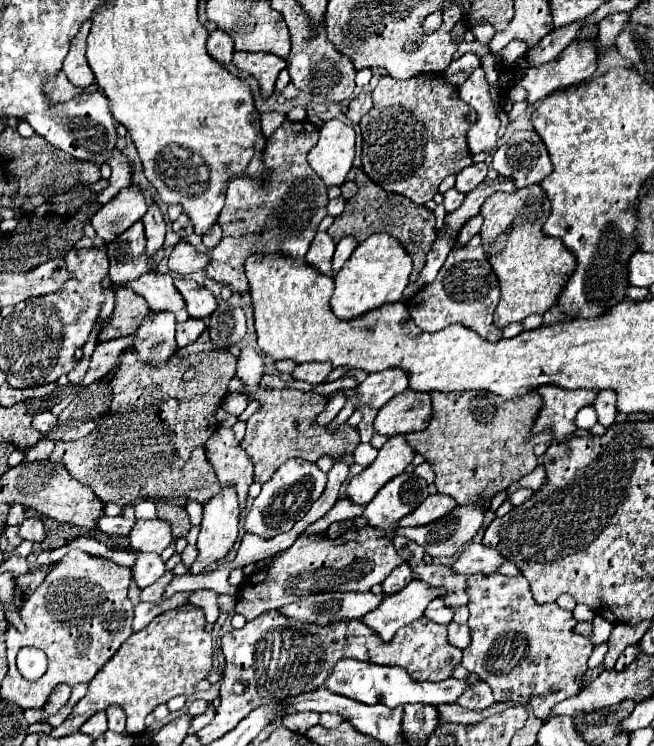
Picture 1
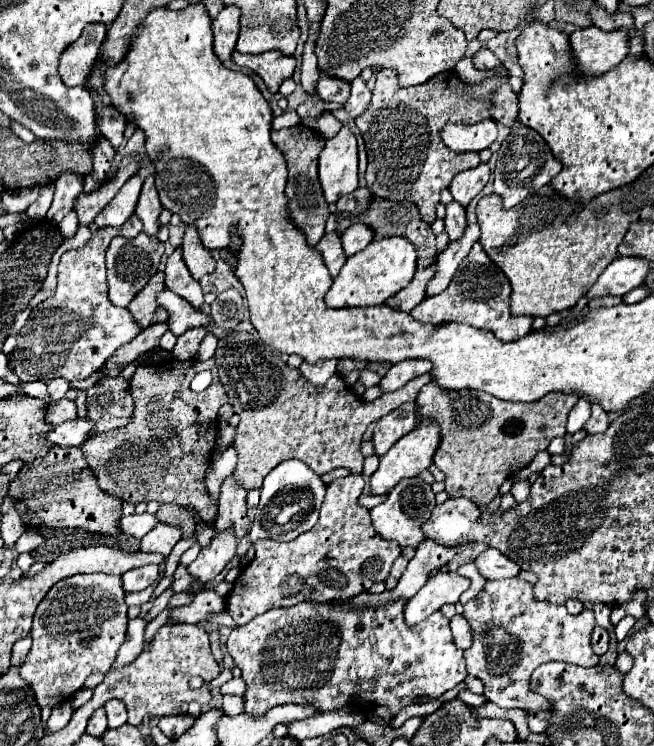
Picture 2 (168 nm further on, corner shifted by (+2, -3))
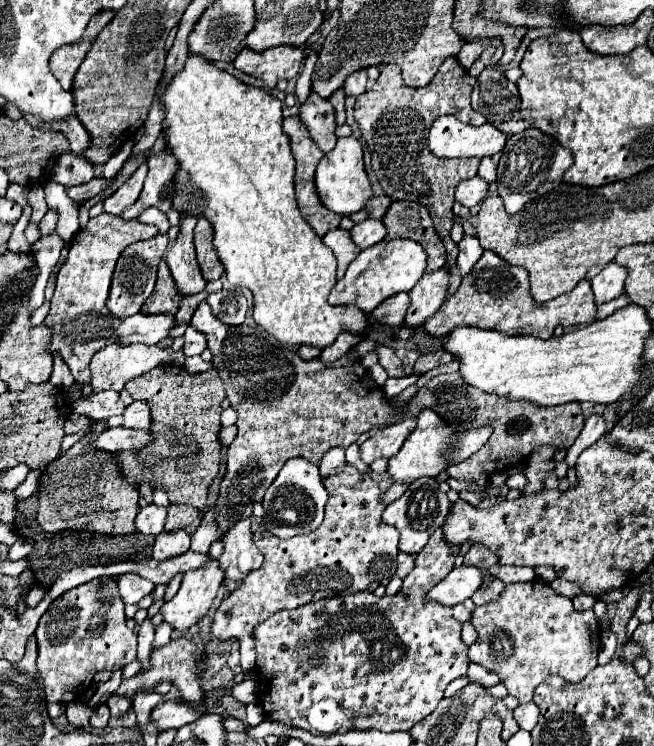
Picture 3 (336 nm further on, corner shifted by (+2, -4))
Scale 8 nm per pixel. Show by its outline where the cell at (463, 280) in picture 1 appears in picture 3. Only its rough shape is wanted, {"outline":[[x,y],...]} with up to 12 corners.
{"outline":[[484,251],[424,323],[550,339],[594,323],[590,283],[536,303],[524,267]]}

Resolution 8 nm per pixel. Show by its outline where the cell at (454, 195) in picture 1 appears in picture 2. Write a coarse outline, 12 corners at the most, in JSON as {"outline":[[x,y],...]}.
{"outline":[[446,204],[446,232],[458,240],[468,226],[464,206]]}

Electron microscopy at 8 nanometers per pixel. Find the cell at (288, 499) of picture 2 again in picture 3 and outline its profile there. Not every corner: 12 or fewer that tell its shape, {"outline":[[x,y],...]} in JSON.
{"outline":[[288,459],[264,495],[280,539],[310,533],[328,493],[318,463]]}

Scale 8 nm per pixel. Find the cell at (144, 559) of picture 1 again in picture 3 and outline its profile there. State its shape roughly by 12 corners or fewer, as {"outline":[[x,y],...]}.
{"outline":[[126,573],[118,577],[122,601],[138,603],[154,591],[154,583]]}

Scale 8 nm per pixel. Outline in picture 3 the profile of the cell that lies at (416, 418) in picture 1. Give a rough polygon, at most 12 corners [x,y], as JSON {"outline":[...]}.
{"outline":[[414,419],[378,429],[360,445],[360,459],[394,457],[416,427]]}

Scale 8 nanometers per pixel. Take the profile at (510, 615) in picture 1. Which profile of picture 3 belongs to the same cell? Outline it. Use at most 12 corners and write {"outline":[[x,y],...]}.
{"outline":[[540,581],[476,607],[470,661],[520,703],[596,665],[594,611]]}

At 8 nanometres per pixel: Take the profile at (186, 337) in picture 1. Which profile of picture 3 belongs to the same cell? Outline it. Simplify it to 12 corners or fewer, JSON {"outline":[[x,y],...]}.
{"outline":[[188,327],[184,333],[184,355],[200,355],[206,349],[206,337]]}

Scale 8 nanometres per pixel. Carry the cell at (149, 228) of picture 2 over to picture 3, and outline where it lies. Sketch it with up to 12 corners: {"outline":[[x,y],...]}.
{"outline":[[170,149],[152,155],[138,201],[120,217],[172,209],[178,161]]}

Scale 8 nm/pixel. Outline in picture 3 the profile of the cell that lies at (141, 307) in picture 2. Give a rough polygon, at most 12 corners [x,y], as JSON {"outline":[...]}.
{"outline":[[166,261],[158,265],[154,293],[142,313],[174,315],[180,307],[174,277]]}

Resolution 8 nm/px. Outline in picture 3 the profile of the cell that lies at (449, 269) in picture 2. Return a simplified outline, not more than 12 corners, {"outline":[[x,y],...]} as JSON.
{"outline":[[446,267],[424,273],[408,293],[404,325],[422,327],[446,301]]}

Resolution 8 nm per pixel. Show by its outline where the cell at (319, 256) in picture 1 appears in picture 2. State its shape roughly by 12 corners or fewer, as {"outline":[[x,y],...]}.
{"outline":[[324,234],[314,248],[324,258],[330,276],[346,262],[342,242]]}

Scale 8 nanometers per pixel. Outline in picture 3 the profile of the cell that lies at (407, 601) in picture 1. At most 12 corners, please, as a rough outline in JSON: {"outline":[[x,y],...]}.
{"outline":[[454,567],[428,601],[458,605],[482,585],[478,567]]}

